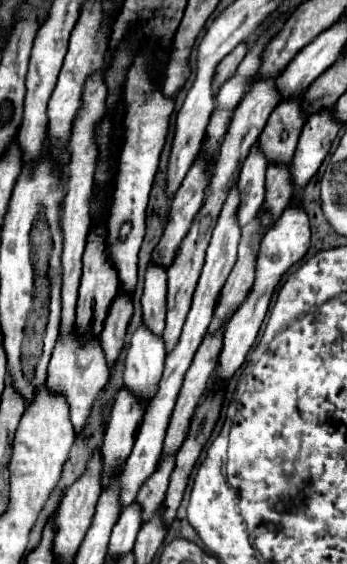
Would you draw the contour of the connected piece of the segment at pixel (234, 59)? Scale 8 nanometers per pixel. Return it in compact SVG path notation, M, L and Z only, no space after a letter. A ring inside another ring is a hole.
M239 43L229 55L225 55L225 57L221 59L221 63L217 65L217 71L215 71L215 75L213 75L213 93L217 93L217 91L221 89L221 85L235 75L237 65L243 61L245 53L247 53L247 45L245 45L245 43Z

